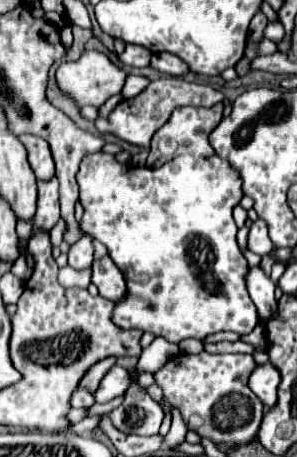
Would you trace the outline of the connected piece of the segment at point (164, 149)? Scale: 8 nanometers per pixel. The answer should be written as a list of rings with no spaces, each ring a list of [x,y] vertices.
[[[214,104],[210,108],[192,108],[192,106],[184,106],[178,108],[172,118],[168,120],[168,124],[164,124],[164,128],[160,128],[154,138],[152,138],[152,146],[150,146],[150,156],[148,156],[148,166],[162,166],[168,160],[192,152],[192,154],[202,154],[202,156],[214,156],[214,148],[210,146],[210,132],[220,124],[222,120],[222,104]]]

